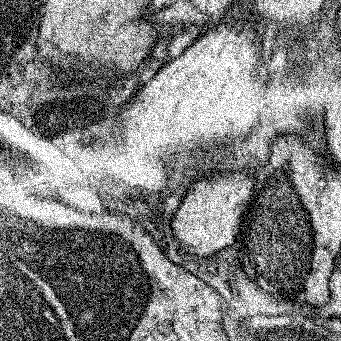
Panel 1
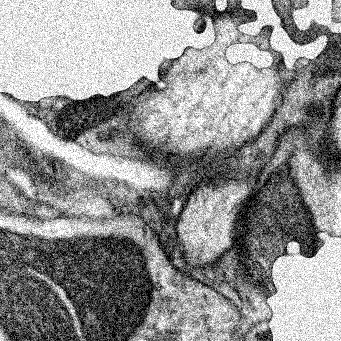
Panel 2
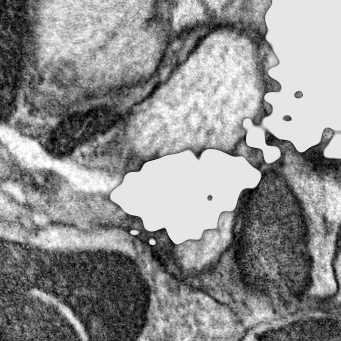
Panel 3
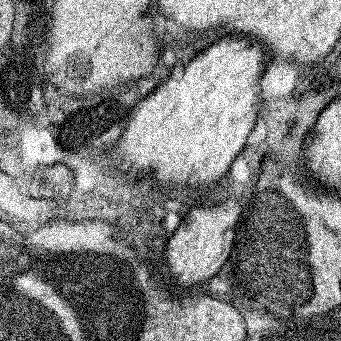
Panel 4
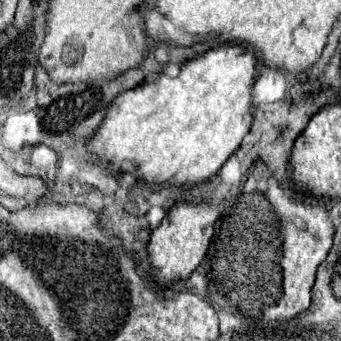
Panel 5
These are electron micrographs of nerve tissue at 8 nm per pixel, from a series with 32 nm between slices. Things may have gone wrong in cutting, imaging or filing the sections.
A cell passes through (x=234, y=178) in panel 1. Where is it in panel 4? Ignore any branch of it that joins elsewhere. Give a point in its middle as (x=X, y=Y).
(x=196, y=255)

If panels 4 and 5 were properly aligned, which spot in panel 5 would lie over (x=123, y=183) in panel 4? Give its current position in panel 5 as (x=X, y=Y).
(x=107, y=173)

